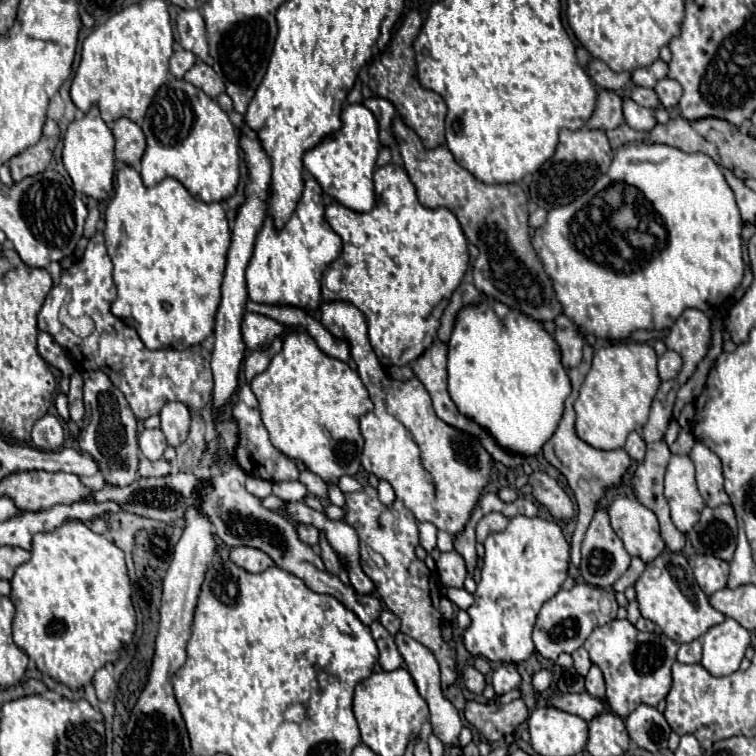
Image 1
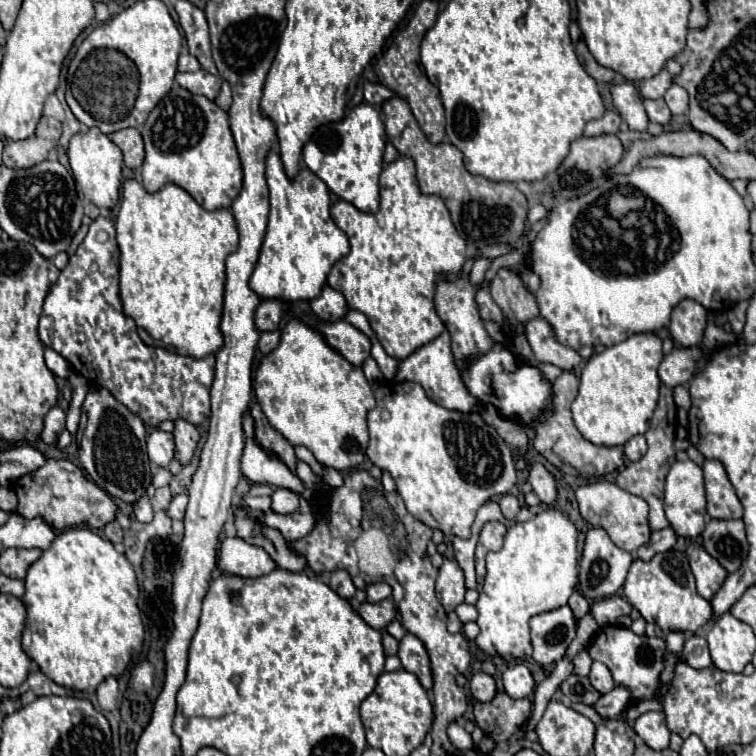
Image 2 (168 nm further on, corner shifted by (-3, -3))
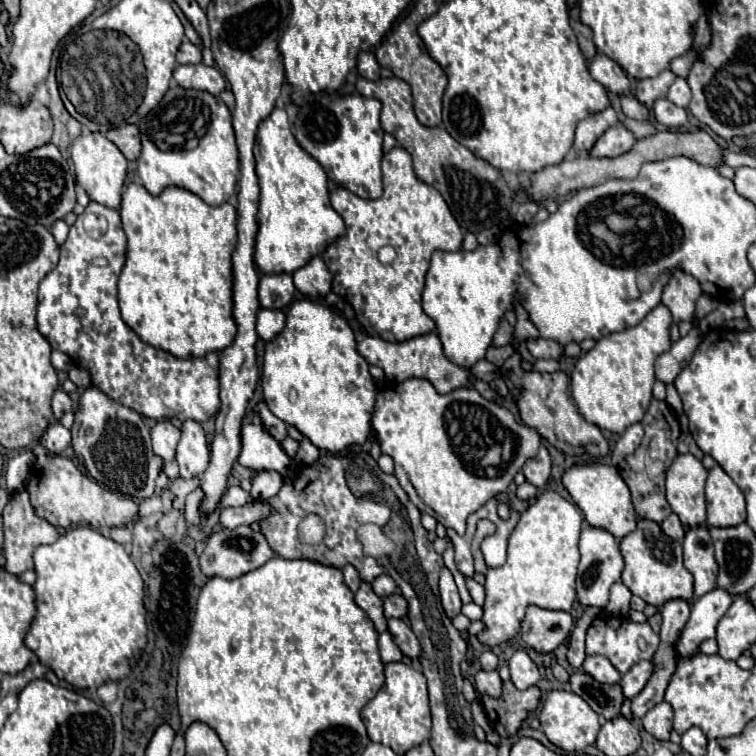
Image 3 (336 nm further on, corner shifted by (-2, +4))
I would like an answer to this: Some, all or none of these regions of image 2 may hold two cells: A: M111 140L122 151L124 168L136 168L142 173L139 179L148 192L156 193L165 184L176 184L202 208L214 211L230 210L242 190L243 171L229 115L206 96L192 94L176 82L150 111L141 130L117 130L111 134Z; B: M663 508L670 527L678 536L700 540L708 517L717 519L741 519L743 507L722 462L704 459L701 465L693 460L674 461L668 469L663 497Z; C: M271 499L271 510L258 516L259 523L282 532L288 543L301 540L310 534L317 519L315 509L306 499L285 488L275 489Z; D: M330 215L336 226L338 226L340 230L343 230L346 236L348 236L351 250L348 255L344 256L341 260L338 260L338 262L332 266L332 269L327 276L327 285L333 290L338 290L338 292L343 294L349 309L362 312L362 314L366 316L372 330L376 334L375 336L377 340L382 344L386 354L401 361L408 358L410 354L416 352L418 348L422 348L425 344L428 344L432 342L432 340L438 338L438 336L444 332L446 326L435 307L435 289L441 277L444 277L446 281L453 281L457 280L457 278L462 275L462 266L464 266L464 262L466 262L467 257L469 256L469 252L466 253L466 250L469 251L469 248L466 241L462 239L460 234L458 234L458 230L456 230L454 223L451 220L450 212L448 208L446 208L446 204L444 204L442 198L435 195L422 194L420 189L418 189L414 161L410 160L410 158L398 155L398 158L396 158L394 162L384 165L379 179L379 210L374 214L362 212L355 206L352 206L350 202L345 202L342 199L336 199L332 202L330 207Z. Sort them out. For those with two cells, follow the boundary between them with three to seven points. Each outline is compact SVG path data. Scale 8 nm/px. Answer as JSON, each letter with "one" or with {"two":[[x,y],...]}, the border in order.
{"A":{"two":[[140,130],[144,144],[144,158],[139,171]]},"B":{"two":[[701,465],[706,514],[708,516]]},"C":{"two":[[300,496],[298,498],[298,508],[295,512],[284,515],[271,510]]},"D":"one"}

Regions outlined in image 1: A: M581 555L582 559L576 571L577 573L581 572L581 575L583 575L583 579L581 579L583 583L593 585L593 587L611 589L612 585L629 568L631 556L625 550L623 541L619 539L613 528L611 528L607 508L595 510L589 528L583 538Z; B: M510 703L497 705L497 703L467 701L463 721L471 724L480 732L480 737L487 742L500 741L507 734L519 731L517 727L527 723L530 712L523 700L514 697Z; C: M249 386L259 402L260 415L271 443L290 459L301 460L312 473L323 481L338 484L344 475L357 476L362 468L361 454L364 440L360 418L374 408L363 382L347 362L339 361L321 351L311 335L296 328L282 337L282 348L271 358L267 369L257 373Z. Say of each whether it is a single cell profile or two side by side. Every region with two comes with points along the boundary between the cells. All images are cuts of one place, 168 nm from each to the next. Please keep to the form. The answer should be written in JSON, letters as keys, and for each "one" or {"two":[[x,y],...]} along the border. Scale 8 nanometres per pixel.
{"A":"one","B":"one","C":"one"}

